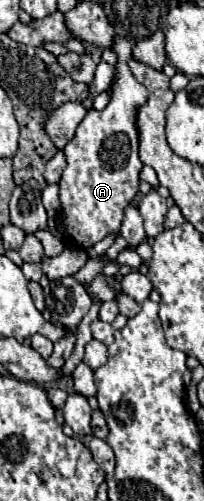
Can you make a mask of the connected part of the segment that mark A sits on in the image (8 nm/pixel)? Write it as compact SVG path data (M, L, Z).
M118 39L112 49L118 55L118 77L114 83L110 103L104 111L90 109L82 119L80 127L76 129L74 139L64 147L68 167L64 169L64 175L60 179L60 223L68 231L66 243L70 243L72 237L76 243L70 245L82 249L88 249L90 245L102 241L106 235L120 231L124 207L128 207L128 203L138 193L138 175L142 169L142 161L138 159L136 107L140 107L140 103L148 99L148 89L142 83L138 83L128 69L132 43L126 39Z

